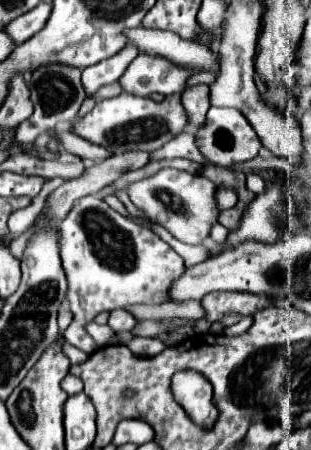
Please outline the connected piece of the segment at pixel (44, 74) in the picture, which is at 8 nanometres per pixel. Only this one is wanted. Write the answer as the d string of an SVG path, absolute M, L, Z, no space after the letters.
M59 62L37 68L29 78L29 92L31 92L33 114L23 124L19 124L15 130L15 142L21 142L21 144L33 142L39 134L55 128L59 122L75 120L83 100L87 100L87 92L81 82L81 70L59 64Z

